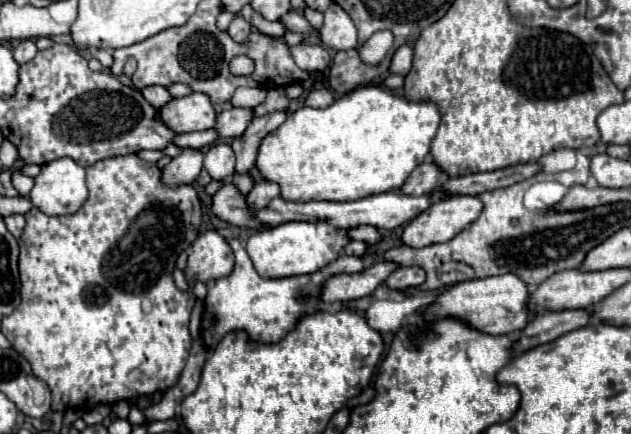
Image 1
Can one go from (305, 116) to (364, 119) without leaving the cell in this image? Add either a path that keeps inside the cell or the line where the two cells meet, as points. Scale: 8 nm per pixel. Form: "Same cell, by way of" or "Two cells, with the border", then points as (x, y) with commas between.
Same cell, by way of (352, 132)

